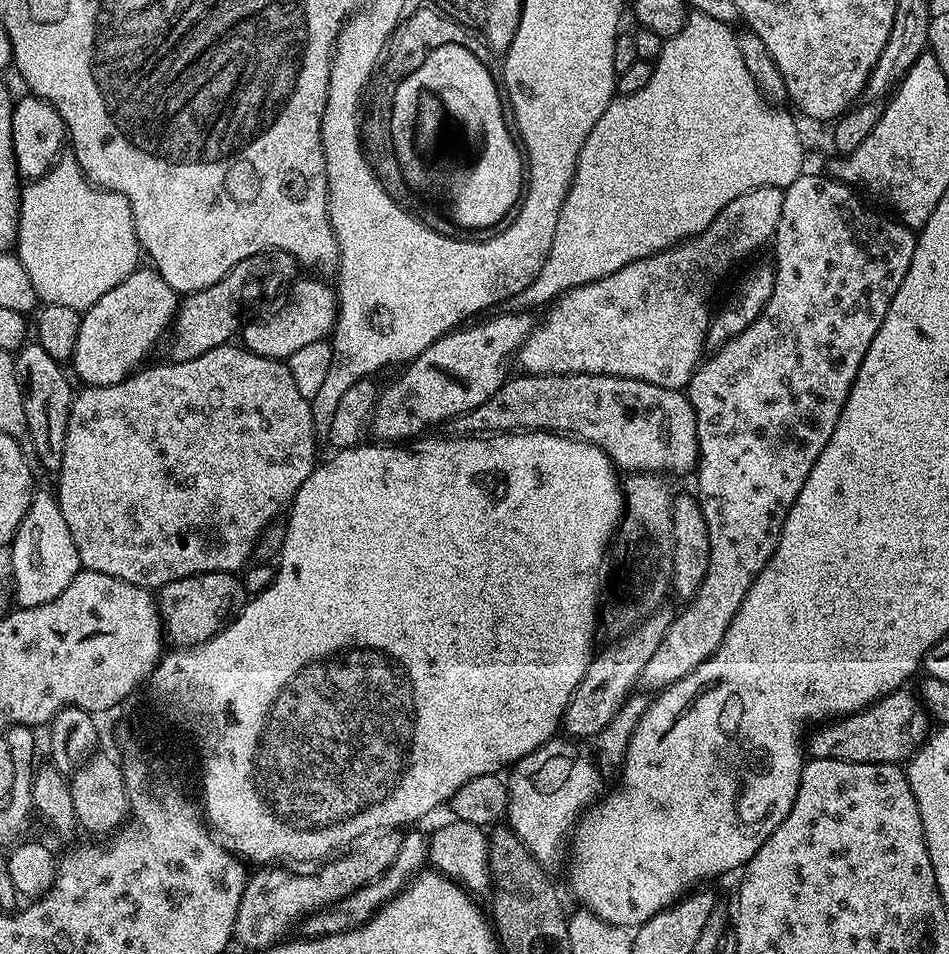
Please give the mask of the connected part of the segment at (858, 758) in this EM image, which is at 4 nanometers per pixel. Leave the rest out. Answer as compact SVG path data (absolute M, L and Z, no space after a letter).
M897 690L881 700L875 700L869 708L841 716L819 725L816 733L806 740L806 752L814 760L837 760L859 764L898 764L911 760L916 749L930 735L930 717L915 695L908 690Z

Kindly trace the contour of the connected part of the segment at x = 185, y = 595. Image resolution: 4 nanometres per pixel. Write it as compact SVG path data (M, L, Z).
M203 572L197 576L178 578L158 590L160 622L165 637L177 649L194 648L214 638L229 620L244 607L246 593L243 579L231 572Z

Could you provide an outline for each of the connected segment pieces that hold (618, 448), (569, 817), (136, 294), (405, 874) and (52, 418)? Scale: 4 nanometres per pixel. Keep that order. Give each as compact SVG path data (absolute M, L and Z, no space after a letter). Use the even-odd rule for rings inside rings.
M513 375L505 379L504 384L482 406L464 413L455 421L455 431L460 434L499 434L517 430L539 430L558 432L573 438L585 440L588 444L598 446L607 454L617 469L635 474L651 472L669 474L668 472L691 473L700 459L696 415L692 403L683 391L675 388L654 386L634 378L621 376L530 376Z
M553 738L538 750L523 756L517 764L511 765L506 776L507 827L546 870L553 870L563 862L564 843L567 840L569 843L582 813L591 808L601 795L601 765L593 749L584 745L587 743L572 738L560 739Z
M148 266L137 267L125 280L118 282L114 290L106 290L106 294L102 294L102 298L98 298L98 302L81 315L70 364L76 367L85 385L101 388L117 384L135 373L151 354L152 347L159 340L161 343L177 307L178 294L161 278L160 273Z
M408 830L403 833L400 849L394 862L377 880L373 880L364 888L359 888L357 892L351 892L345 900L339 901L338 906L329 907L327 910L321 910L307 917L306 925L308 924L307 935L309 937L329 936L335 932L345 932L348 928L362 926L381 906L388 900L393 900L407 886L408 881L425 867L428 860L428 836L425 833L412 831L416 830Z
M28 342L15 353L15 372L21 380L23 390L23 410L26 413L28 442L42 464L43 468L57 473L61 466L64 453L65 432L68 429L69 410L74 399L74 390L61 368L61 363L55 360L37 342Z

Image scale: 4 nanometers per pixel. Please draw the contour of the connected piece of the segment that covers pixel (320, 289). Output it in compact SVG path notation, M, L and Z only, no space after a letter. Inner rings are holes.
M297 278L287 285L284 297L277 304L264 308L248 325L243 325L243 347L259 356L268 356L272 360L287 361L294 350L302 350L302 346L310 346L310 342L328 340L336 326L338 311L338 292L320 278L303 280Z

